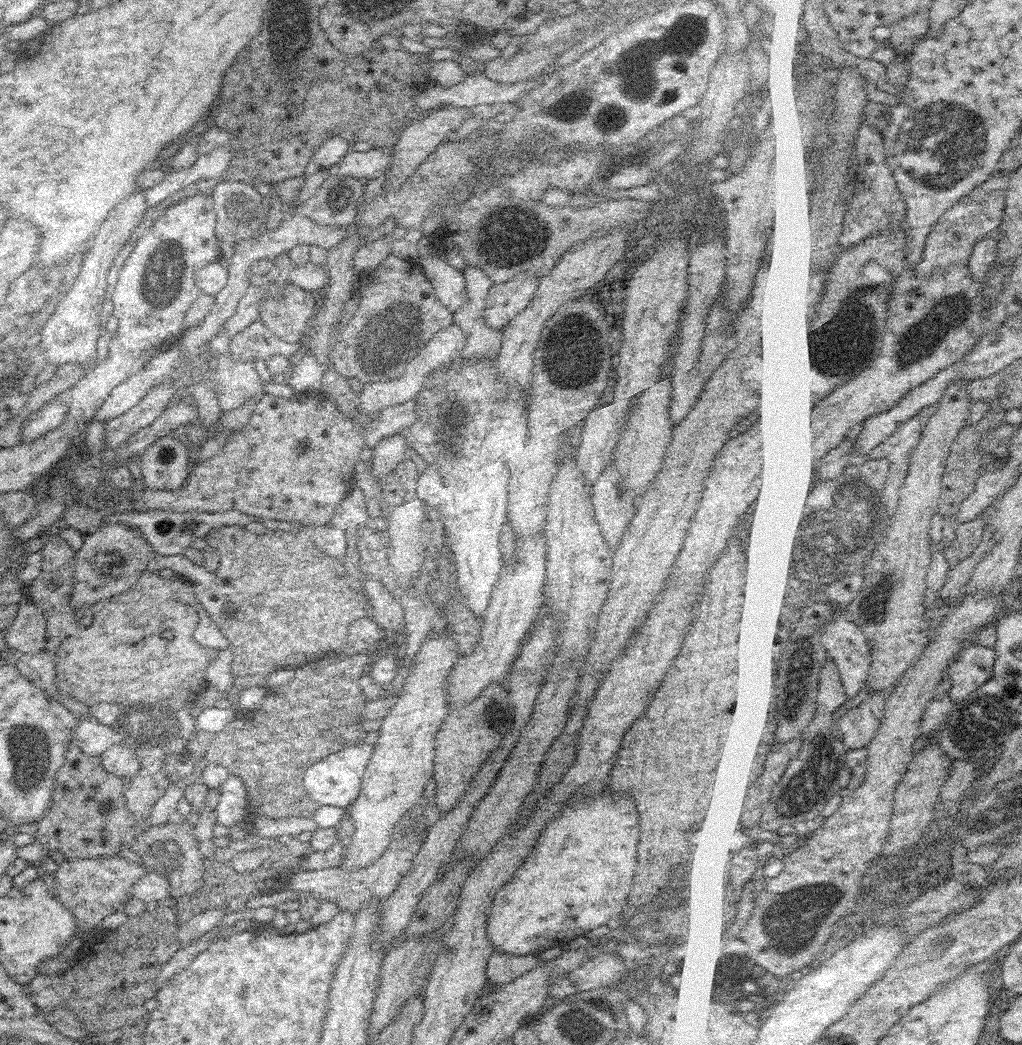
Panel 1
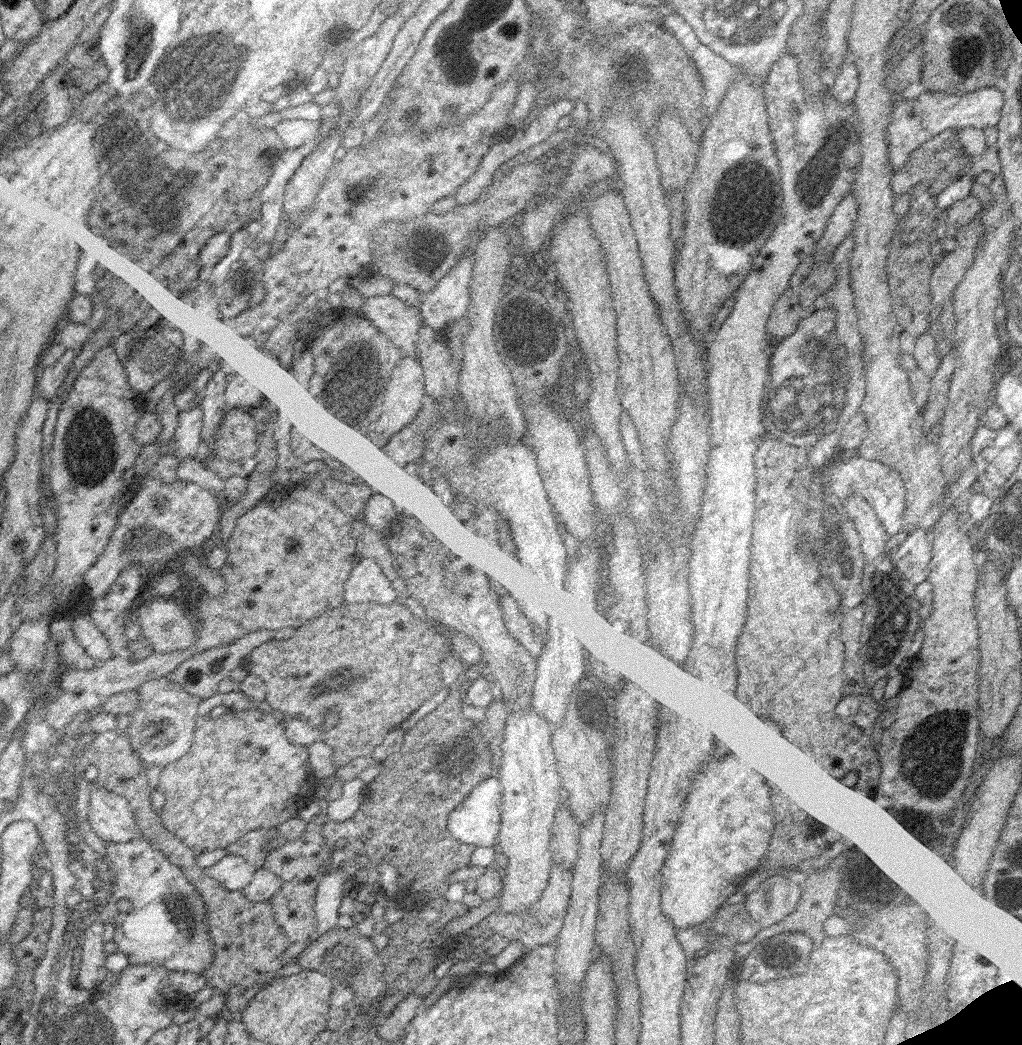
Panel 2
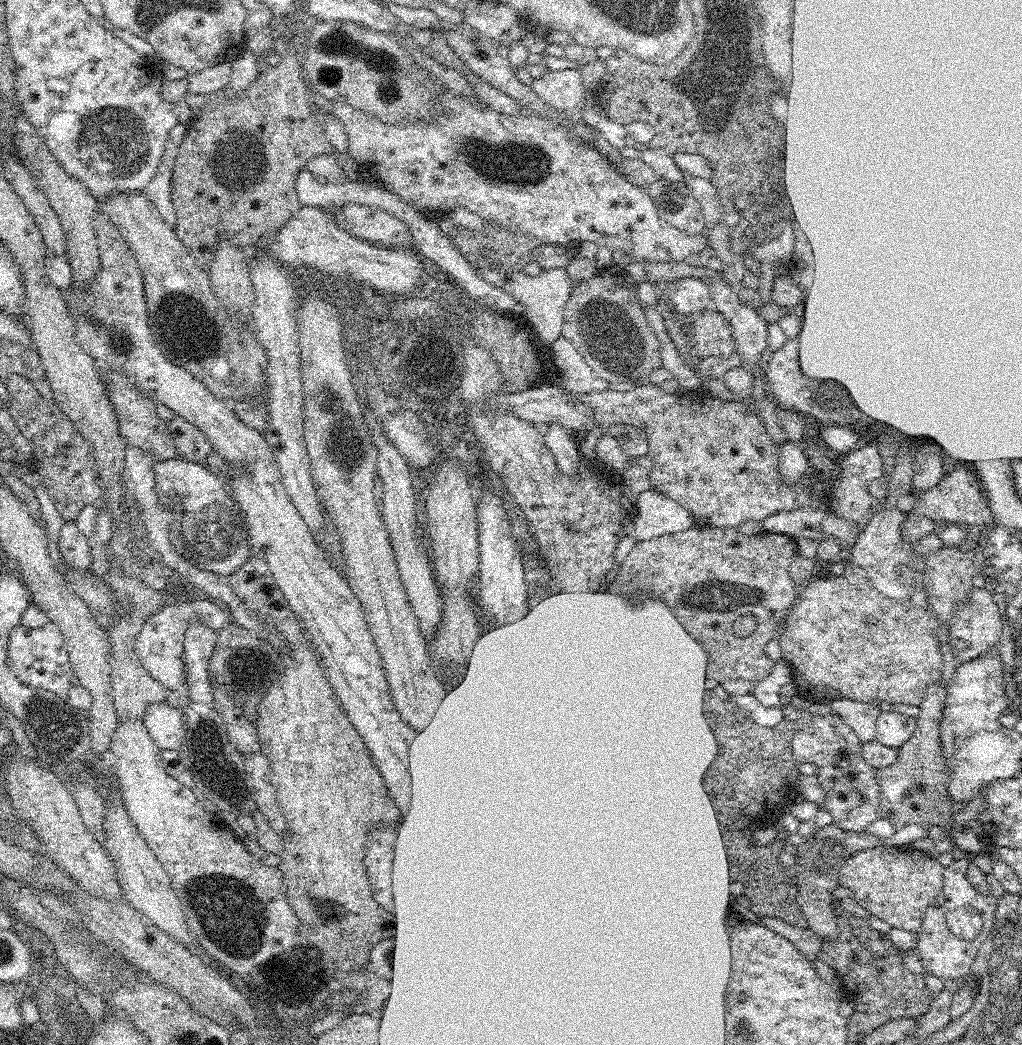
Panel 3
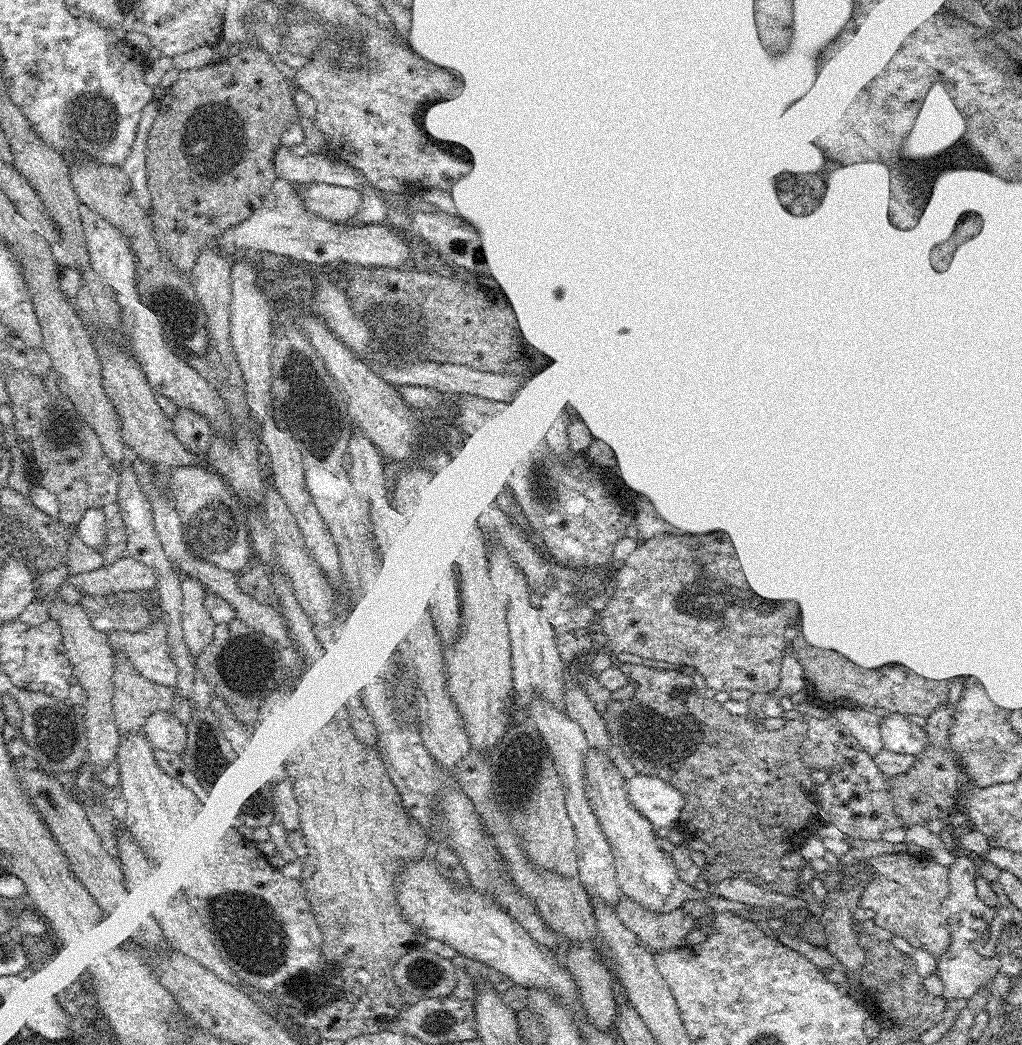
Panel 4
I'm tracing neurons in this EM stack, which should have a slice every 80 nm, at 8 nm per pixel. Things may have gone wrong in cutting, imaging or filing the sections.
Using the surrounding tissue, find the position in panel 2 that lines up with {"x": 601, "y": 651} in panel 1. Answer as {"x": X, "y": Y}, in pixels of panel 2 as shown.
{"x": 677, "y": 577}

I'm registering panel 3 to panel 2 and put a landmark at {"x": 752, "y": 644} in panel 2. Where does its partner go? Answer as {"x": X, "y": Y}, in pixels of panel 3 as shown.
{"x": 351, "y": 738}

